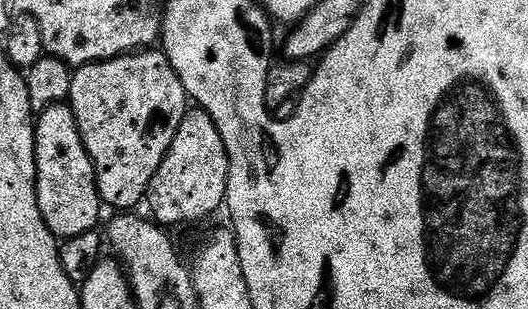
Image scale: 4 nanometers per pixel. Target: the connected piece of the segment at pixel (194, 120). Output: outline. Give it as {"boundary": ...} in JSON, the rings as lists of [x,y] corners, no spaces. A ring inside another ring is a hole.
{"boundary":[[[198,107],[188,108],[145,198],[146,204],[151,204],[150,216],[158,224],[172,227],[203,221],[222,210],[227,200],[230,162],[221,131],[217,131],[210,115]]]}

